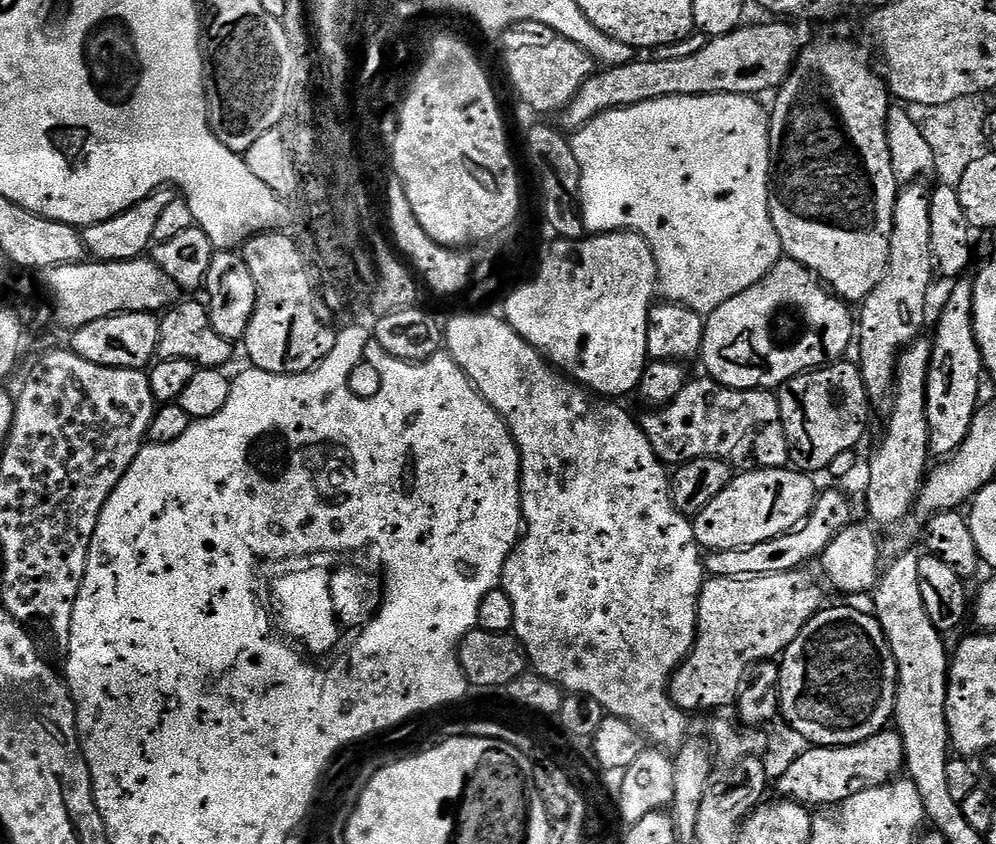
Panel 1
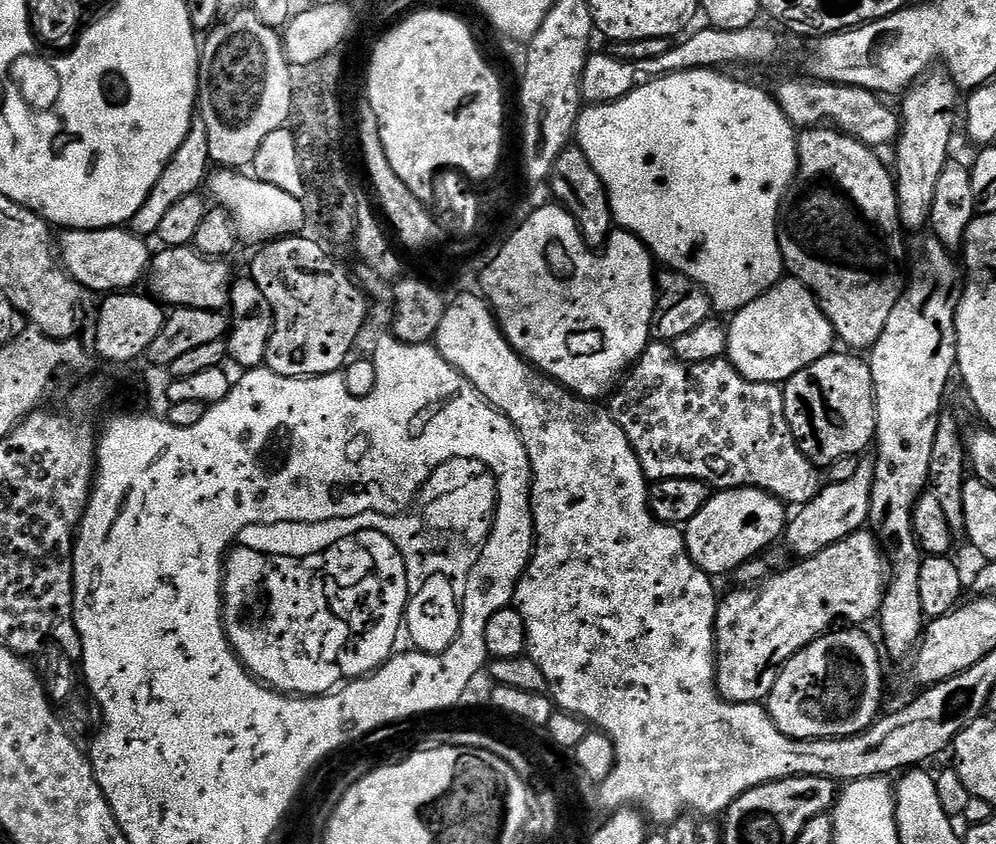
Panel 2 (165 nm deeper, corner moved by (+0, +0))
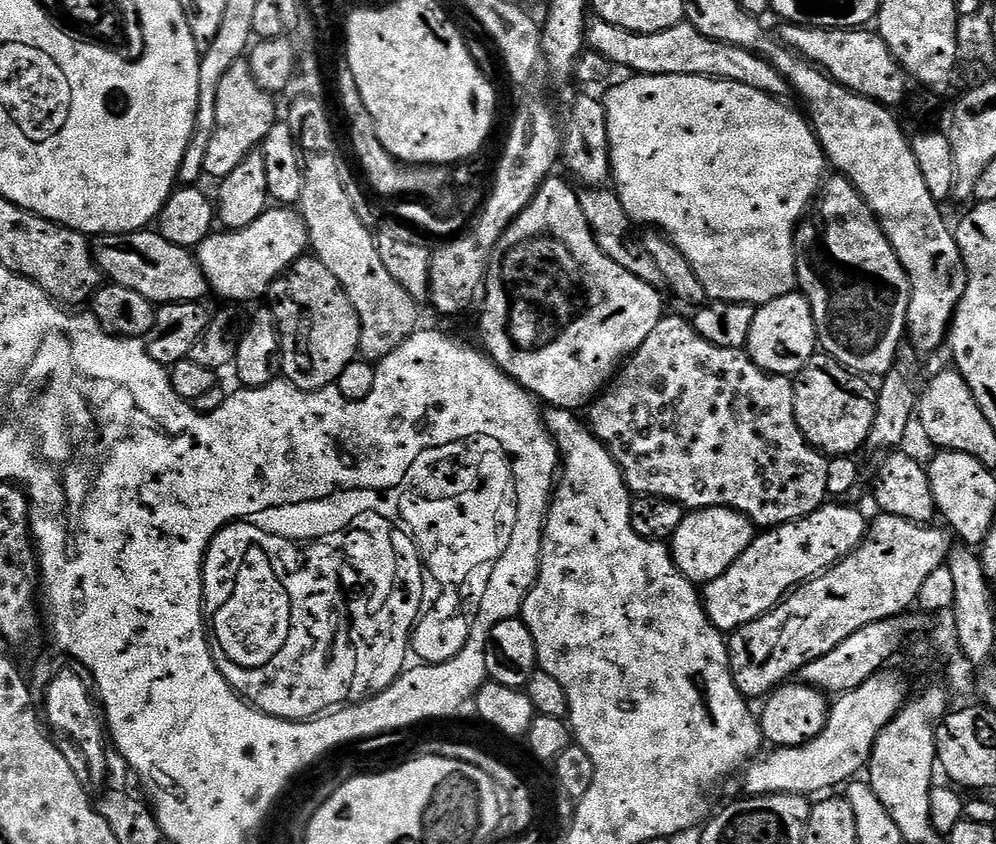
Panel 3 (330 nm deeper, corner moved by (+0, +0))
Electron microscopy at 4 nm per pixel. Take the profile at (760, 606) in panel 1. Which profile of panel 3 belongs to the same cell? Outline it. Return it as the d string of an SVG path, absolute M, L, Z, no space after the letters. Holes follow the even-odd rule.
M880 514L877 517L876 521L873 519L869 523L868 530L864 533L864 543L849 556L842 558L823 576L807 580L788 593L767 614L759 616L754 622L742 626L727 637L728 665L732 667L734 682L745 698L767 697L789 678L795 677L802 666L814 662L814 658L822 658L822 654L830 654L830 650L834 650L838 642L846 642L846 638L862 630L862 626L870 626L870 622L891 616L905 615L915 605L918 590L922 590L927 576L934 570L945 567L950 541L949 533L943 527L940 529L937 526L915 524L897 516Z

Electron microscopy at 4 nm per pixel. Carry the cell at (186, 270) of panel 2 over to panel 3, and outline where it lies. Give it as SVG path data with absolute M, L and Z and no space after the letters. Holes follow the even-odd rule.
M272 206L262 214L262 218L258 218L258 222L250 222L250 226L246 226L242 230L213 231L211 236L207 236L195 248L194 255L197 262L200 263L202 274L208 279L209 289L213 293L217 292L224 302L244 302L240 300L256 300L259 296L267 297L272 283L279 276L283 276L297 260L301 259L309 251L309 248L308 231L299 211L288 206Z

